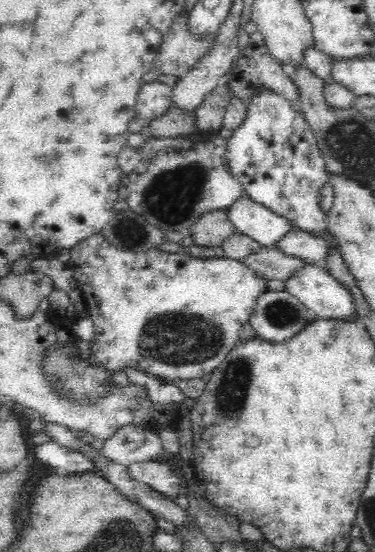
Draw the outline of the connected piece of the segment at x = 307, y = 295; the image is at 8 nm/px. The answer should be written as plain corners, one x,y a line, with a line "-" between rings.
308,264
300,271
292,274
286,281
284,289
291,293
298,301
301,301
316,317
325,320
346,320
359,322
357,307
349,289
342,285
335,277
320,264

